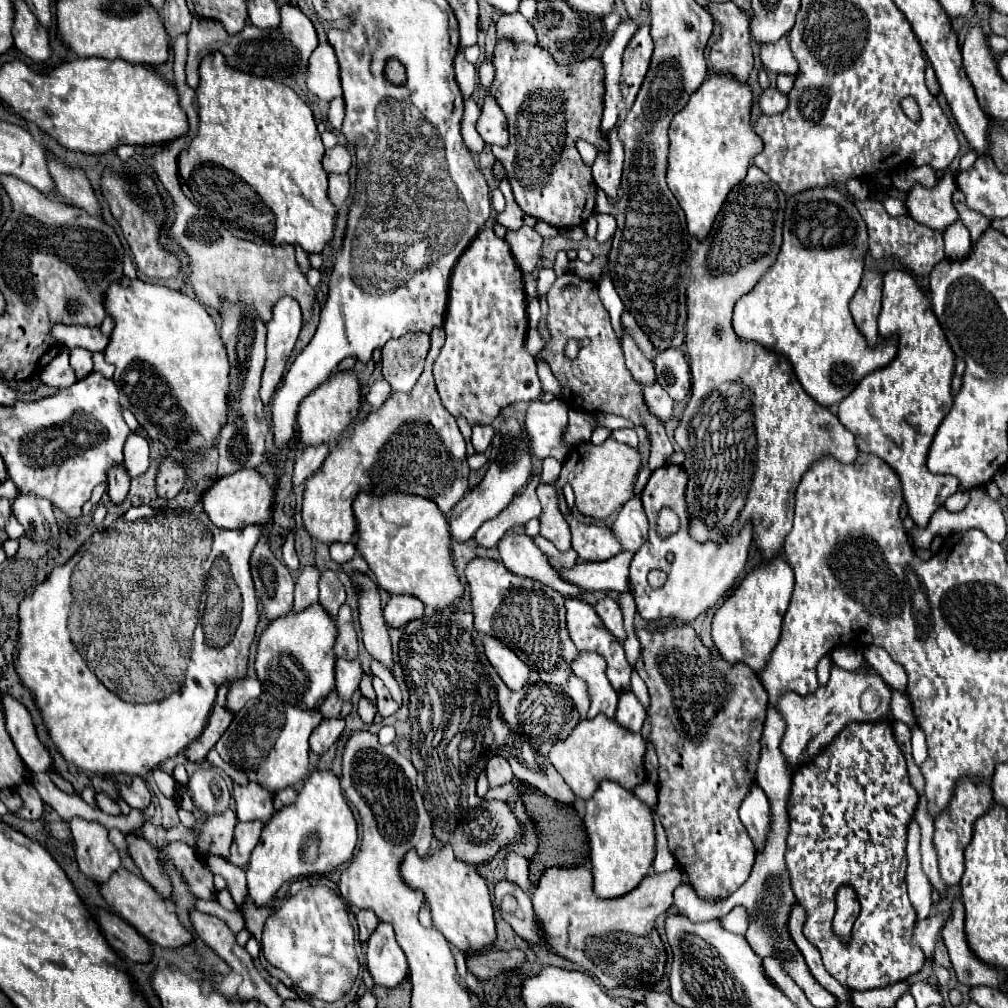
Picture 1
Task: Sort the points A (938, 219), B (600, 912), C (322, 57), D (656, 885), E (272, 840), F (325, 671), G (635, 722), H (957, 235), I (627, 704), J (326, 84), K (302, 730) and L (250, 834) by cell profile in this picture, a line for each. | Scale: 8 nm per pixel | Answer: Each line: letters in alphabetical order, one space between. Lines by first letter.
A
B D
C J
E
F
G I
H
K
L

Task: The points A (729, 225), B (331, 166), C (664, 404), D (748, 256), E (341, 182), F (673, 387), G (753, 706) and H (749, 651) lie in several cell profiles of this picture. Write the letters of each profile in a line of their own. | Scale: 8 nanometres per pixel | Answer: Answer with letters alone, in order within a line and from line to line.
A D
B
C
E
F
G
H

